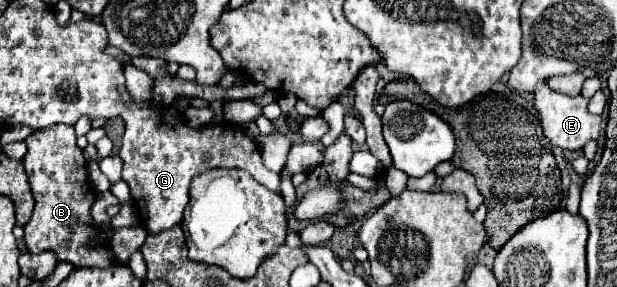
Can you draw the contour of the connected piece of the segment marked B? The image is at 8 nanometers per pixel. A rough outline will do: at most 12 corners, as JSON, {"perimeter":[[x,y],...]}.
{"perimeter":[[66,124],[26,138],[30,254],[108,268],[96,194]]}

